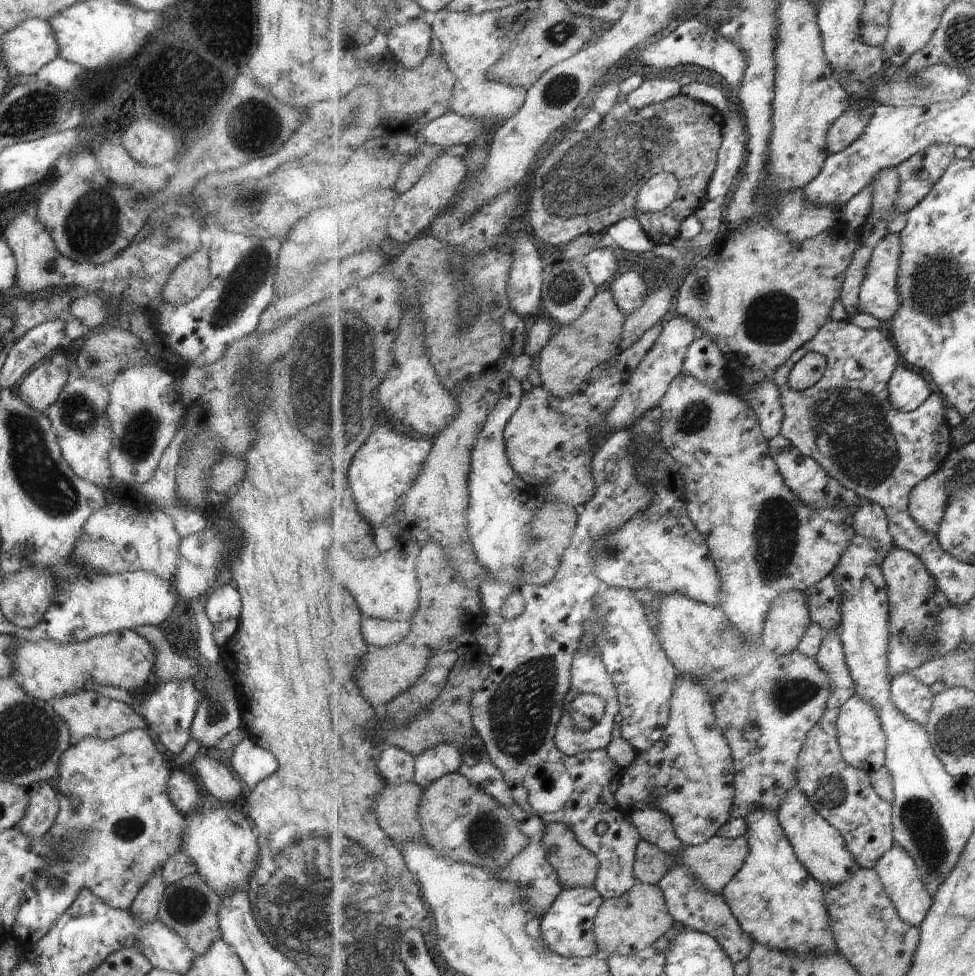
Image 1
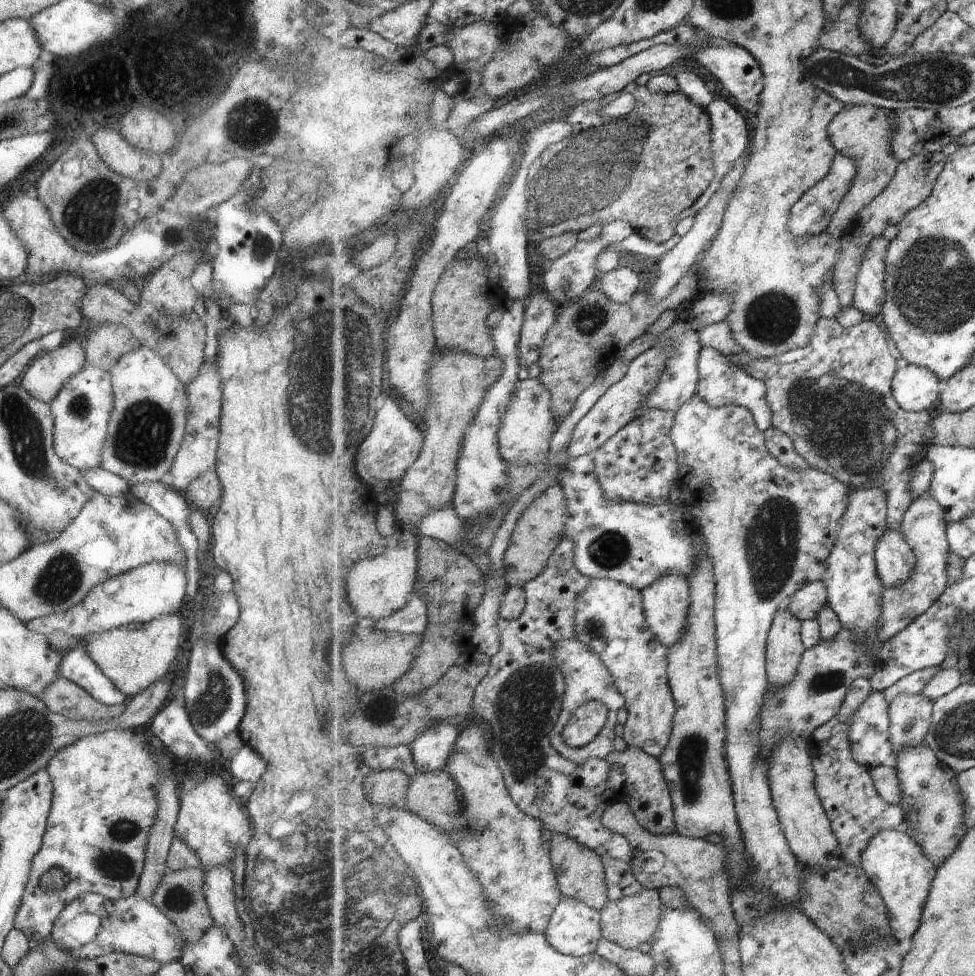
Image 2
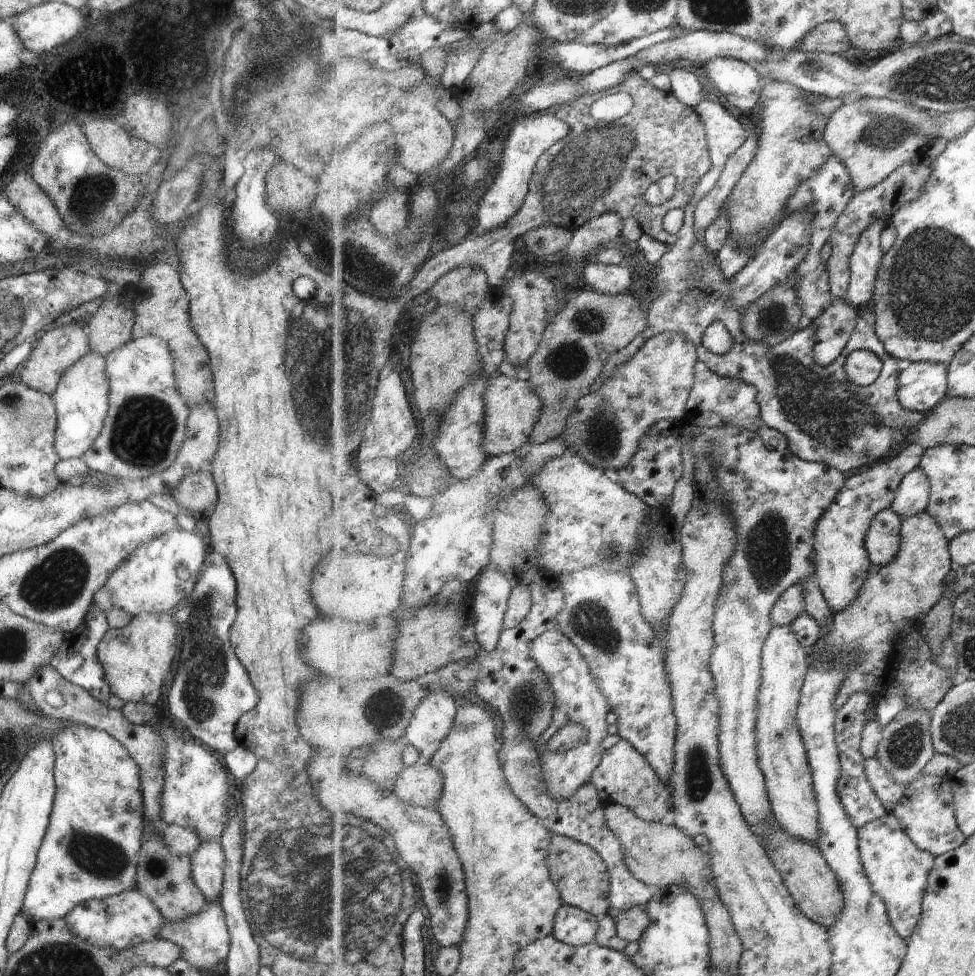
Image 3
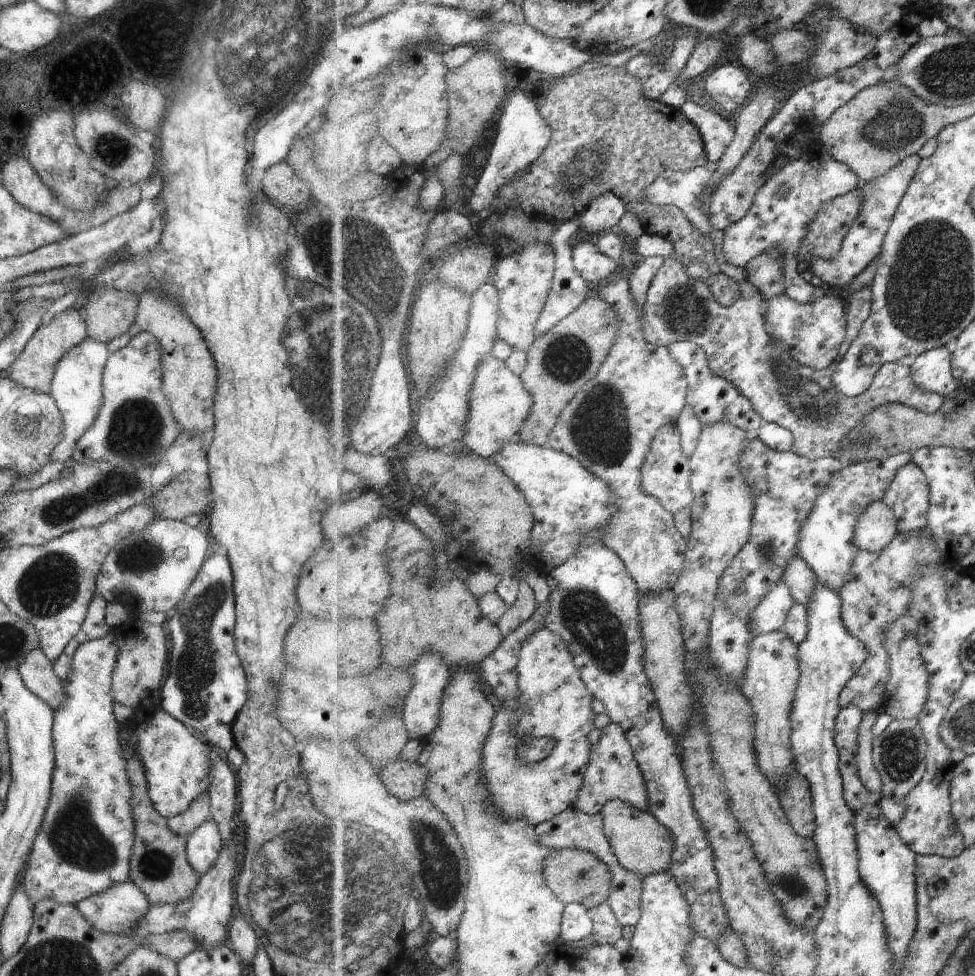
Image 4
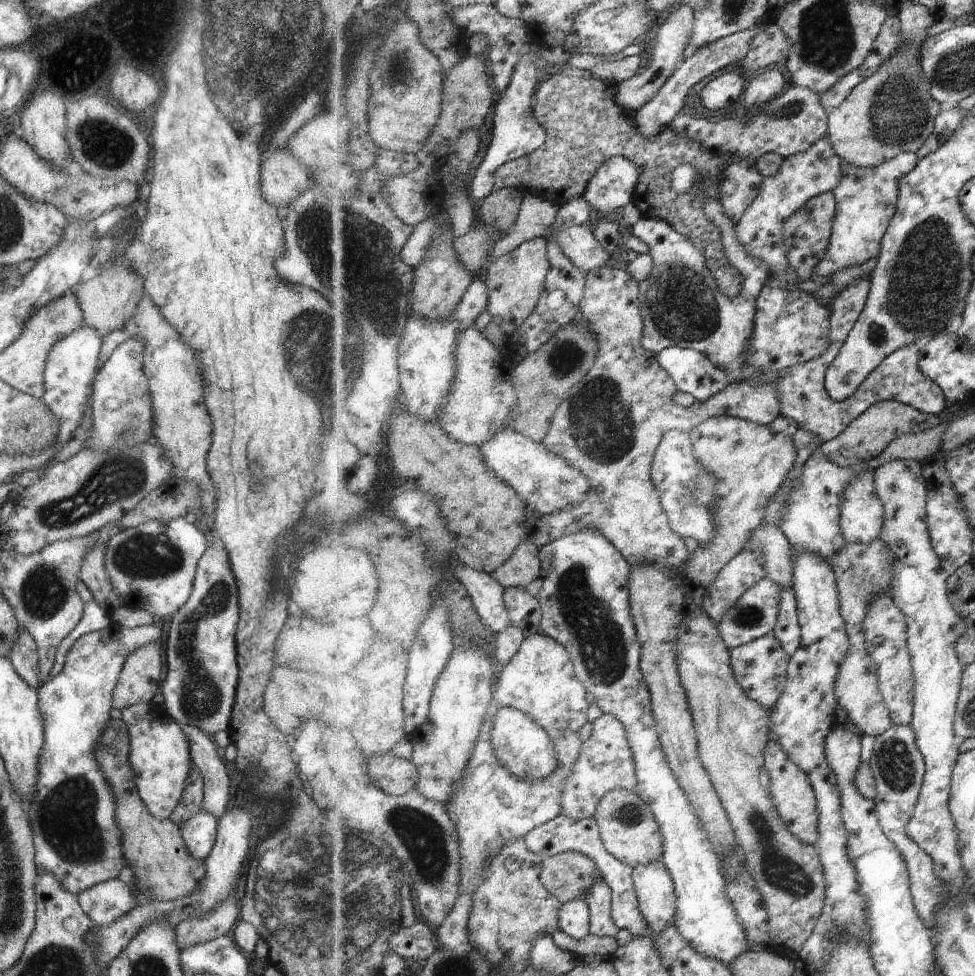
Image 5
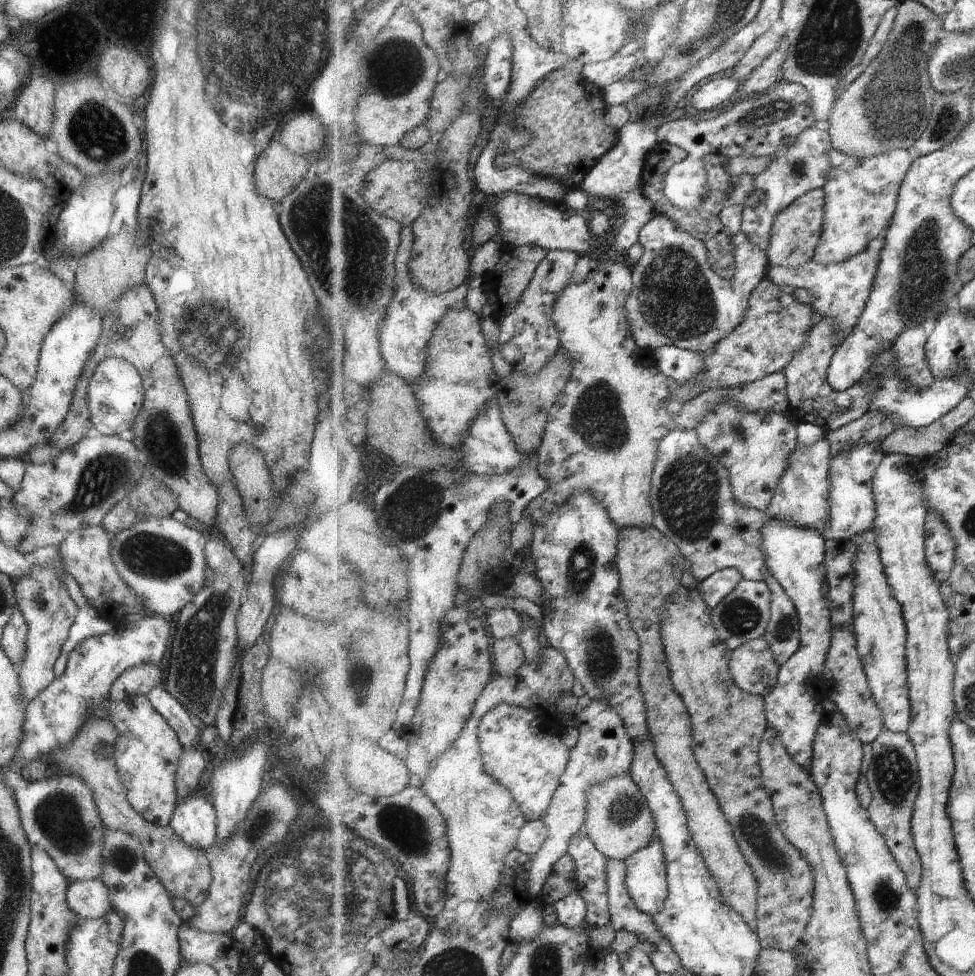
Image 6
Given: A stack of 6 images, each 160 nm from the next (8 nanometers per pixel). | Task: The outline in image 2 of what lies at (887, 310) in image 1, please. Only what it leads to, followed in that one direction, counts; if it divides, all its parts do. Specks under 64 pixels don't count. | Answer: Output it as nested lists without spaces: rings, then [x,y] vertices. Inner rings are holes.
[[[883,236],[871,242],[858,275],[854,307],[870,317],[882,314],[887,301],[886,263],[890,245],[891,242]]]

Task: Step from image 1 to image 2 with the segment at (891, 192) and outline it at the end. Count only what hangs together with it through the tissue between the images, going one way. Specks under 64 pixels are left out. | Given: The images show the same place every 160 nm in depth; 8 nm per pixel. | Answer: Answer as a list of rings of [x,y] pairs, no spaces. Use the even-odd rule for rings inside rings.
[[[872,105],[847,106],[838,117],[831,122],[828,134],[831,143],[838,153],[854,159],[859,166],[858,178],[853,189],[844,198],[838,213],[834,215],[828,232],[837,239],[844,236],[845,230],[855,216],[871,205],[891,185],[900,166],[900,161],[894,158],[890,150],[890,142],[894,138],[894,127],[890,124],[894,120],[895,112],[881,109]]]

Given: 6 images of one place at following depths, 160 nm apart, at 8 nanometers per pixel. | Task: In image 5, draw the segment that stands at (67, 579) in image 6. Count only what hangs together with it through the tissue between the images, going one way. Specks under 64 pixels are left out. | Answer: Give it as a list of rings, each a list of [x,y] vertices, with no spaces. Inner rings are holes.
[[[80,580],[76,582],[77,594],[83,601],[82,615],[79,622],[75,624],[73,630],[61,640],[54,654],[54,661],[47,678],[54,677],[63,666],[65,655],[71,645],[78,640],[80,636],[91,631],[100,631],[111,624],[108,614],[97,606],[89,589]]]

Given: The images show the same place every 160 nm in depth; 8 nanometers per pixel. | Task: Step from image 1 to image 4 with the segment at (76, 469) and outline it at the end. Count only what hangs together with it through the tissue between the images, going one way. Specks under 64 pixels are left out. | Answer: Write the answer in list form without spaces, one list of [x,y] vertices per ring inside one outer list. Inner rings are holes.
[[[85,337],[79,344],[68,350],[55,365],[50,392],[62,418],[61,436],[57,446],[50,452],[48,461],[70,461],[79,437],[91,426],[102,399],[102,368],[108,357],[105,343]]]

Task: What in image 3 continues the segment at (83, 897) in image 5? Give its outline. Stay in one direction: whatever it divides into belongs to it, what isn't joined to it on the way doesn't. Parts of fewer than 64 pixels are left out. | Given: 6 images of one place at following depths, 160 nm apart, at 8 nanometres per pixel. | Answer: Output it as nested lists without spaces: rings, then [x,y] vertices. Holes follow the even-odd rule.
[[[136,886],[116,895],[80,902],[64,916],[64,921],[72,935],[95,947],[111,947],[116,951],[160,938],[160,930],[165,922],[162,914]]]

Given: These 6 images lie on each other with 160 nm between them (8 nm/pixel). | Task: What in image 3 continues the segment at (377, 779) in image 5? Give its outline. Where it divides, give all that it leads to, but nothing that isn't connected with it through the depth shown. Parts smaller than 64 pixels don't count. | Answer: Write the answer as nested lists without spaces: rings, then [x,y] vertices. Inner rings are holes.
[[[421,761],[401,771],[393,792],[413,806],[437,810],[444,793],[443,774],[433,763]]]

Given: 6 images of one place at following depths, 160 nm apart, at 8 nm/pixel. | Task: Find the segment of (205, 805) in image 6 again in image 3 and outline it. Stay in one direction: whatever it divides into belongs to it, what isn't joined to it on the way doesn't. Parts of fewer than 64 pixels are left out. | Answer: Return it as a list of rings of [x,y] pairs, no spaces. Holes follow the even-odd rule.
[[[217,839],[201,841],[190,856],[192,881],[209,903],[220,897],[223,867],[224,854]]]

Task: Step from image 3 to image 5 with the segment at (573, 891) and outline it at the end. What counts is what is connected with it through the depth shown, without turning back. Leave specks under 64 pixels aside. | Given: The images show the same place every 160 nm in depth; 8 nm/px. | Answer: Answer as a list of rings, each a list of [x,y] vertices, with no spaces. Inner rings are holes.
[[[573,851],[544,859],[540,878],[562,903],[585,898],[596,880],[603,878],[594,859]]]

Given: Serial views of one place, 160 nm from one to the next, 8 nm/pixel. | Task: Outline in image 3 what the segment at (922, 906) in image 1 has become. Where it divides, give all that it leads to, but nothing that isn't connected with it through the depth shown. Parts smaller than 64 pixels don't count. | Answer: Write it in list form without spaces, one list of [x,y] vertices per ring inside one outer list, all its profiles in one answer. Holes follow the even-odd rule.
[[[893,814],[866,824],[858,830],[858,835],[862,863],[873,890],[886,902],[891,924],[897,934],[908,940],[922,918],[922,906],[936,856],[920,849]]]

